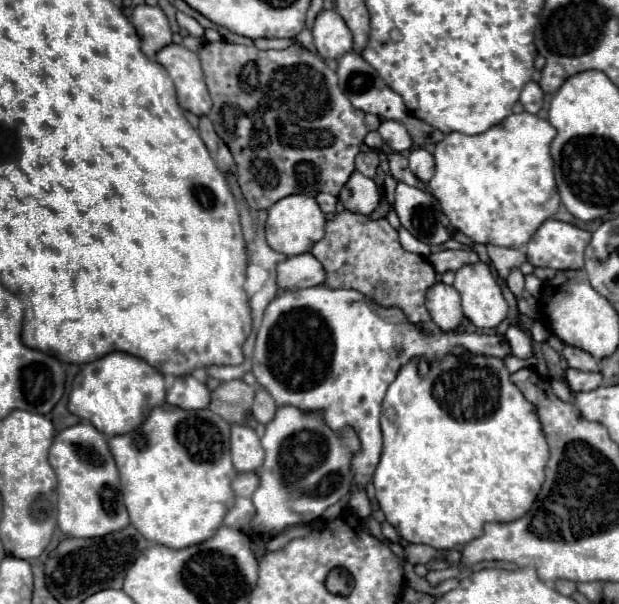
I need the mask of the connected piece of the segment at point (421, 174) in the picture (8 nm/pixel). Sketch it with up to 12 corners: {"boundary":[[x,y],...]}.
{"boundary":[[425,148],[409,154],[409,168],[429,182],[435,170],[433,154]]}

